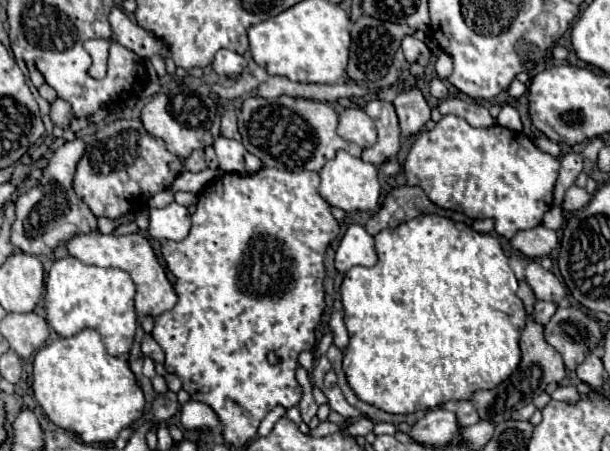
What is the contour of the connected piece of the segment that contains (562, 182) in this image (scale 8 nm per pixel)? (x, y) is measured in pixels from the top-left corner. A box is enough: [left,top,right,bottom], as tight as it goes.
[553,152,585,206]

